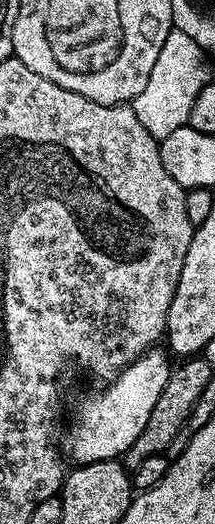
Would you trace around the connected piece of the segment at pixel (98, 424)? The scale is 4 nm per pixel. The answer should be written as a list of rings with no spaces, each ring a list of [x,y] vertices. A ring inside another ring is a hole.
[[[151,350],[143,354],[109,381],[103,387],[106,388],[103,392],[98,392],[79,404],[76,424],[68,436],[68,446],[66,445],[67,455],[69,459],[70,456],[74,459],[75,465],[125,457],[128,446],[140,438],[140,430],[144,430],[152,414],[152,406],[156,406],[156,398],[160,398],[160,390],[164,390],[172,371],[171,357],[165,351],[158,351]]]

